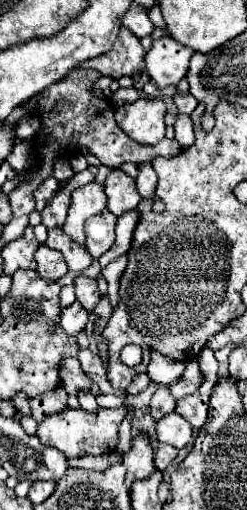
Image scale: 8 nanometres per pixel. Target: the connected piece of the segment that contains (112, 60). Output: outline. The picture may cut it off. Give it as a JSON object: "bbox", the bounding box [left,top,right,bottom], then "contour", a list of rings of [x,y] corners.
{"bbox":[81,27,145,79],"contour":[[[121,27],[113,49],[107,51],[105,55],[89,59],[81,67],[95,69],[101,75],[109,75],[113,79],[119,79],[123,75],[131,77],[135,73],[141,73],[143,71],[143,57],[145,57],[145,51],[143,51],[139,37],[135,37],[129,29]]]}

